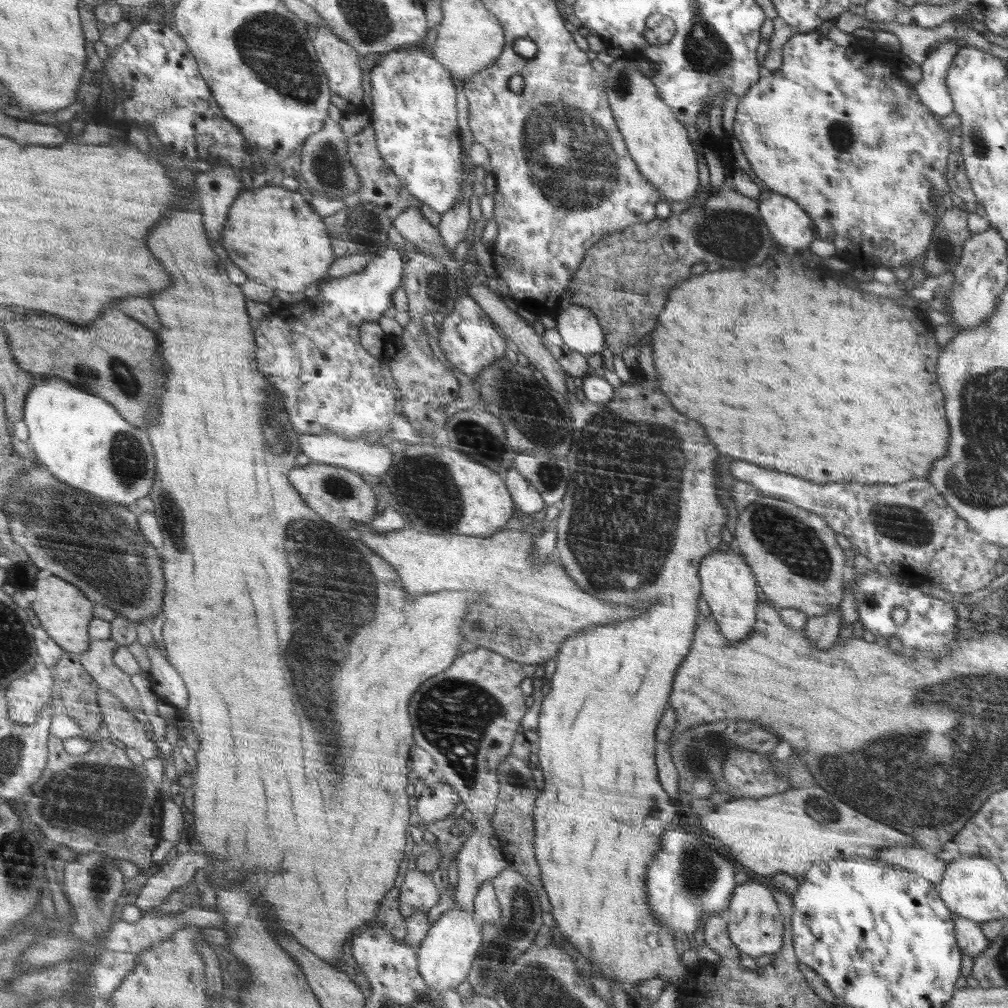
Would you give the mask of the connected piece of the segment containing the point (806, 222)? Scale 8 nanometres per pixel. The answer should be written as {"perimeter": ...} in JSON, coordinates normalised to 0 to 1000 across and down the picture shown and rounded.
{"perimeter":[[[755,189],[753,209],[772,244],[796,252],[810,238],[809,220],[789,199],[768,189]]]}

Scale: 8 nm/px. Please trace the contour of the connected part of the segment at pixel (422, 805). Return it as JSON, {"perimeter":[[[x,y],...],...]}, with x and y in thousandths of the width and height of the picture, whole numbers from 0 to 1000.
{"perimeter":[[[438,775],[428,781],[419,781],[419,790],[414,794],[414,806],[416,812],[428,816],[447,809],[457,795],[454,785]]]}

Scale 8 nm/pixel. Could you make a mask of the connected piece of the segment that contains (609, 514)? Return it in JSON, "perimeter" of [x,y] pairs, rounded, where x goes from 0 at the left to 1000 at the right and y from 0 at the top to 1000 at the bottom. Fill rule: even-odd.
{"perimeter":[[[405,205],[401,207],[392,217],[389,222],[393,228],[399,233],[401,238],[405,238],[415,246],[418,252],[425,254],[433,259],[437,259],[438,263],[442,263],[442,268],[446,269],[448,273],[452,273],[453,278],[457,284],[463,287],[464,294],[471,296],[472,300],[483,309],[484,314],[500,327],[500,331],[504,332],[506,338],[509,339],[511,347],[520,351],[533,365],[533,371],[543,378],[543,381],[548,387],[558,391],[566,407],[568,417],[568,436],[565,441],[563,456],[564,460],[565,474],[567,474],[567,486],[563,486],[562,493],[555,500],[556,510],[552,515],[552,531],[554,542],[554,556],[556,562],[560,565],[563,565],[564,573],[567,573],[572,581],[579,581],[579,585],[583,585],[583,589],[587,589],[590,593],[595,593],[599,597],[607,597],[607,599],[619,599],[625,603],[643,599],[645,603],[641,604],[639,608],[635,608],[633,612],[627,614],[619,614],[617,616],[609,616],[609,618],[599,618],[599,620],[587,620],[581,622],[581,625],[573,626],[571,630],[562,632],[556,647],[552,650],[553,661],[551,668],[547,674],[547,684],[542,688],[538,695],[533,727],[535,733],[533,738],[535,746],[533,747],[536,752],[536,760],[541,774],[540,786],[534,789],[530,802],[531,812],[531,843],[530,847],[534,860],[536,860],[536,871],[538,872],[538,880],[542,883],[546,897],[548,899],[548,909],[551,913],[552,920],[556,921],[562,929],[562,933],[565,937],[569,937],[577,948],[581,948],[585,952],[586,960],[591,958],[595,964],[599,964],[601,970],[611,970],[615,976],[619,978],[619,983],[624,986],[624,983],[629,982],[635,972],[643,972],[646,970],[656,970],[663,975],[670,975],[672,978],[681,972],[681,968],[687,965],[687,962],[679,956],[675,956],[673,946],[669,942],[669,927],[663,925],[663,921],[659,917],[655,917],[649,909],[647,903],[643,899],[643,883],[642,883],[642,869],[641,857],[645,853],[645,849],[649,849],[655,843],[655,831],[657,825],[661,823],[661,819],[667,815],[671,802],[665,798],[663,794],[663,787],[657,784],[655,776],[653,776],[653,769],[651,768],[651,758],[649,758],[649,726],[654,722],[654,716],[658,712],[658,707],[661,706],[663,694],[666,692],[665,685],[667,685],[667,675],[671,671],[671,665],[675,663],[675,657],[683,651],[683,645],[687,645],[687,637],[688,637],[689,626],[694,617],[692,594],[696,589],[696,577],[693,572],[693,563],[698,555],[710,548],[712,540],[716,538],[716,524],[722,520],[722,506],[716,502],[714,492],[712,492],[712,456],[714,456],[714,448],[710,446],[710,442],[696,433],[698,425],[696,421],[692,421],[690,417],[685,417],[683,413],[675,411],[669,407],[667,399],[655,391],[655,393],[645,393],[647,389],[641,387],[649,387],[653,385],[651,379],[645,379],[639,375],[635,365],[631,365],[626,369],[627,377],[617,380],[614,385],[609,386],[609,394],[603,399],[587,399],[580,397],[574,399],[571,392],[563,393],[563,385],[562,384],[561,369],[559,364],[555,362],[555,358],[547,351],[547,348],[539,342],[539,336],[532,328],[530,328],[527,321],[520,318],[514,313],[510,306],[492,293],[487,287],[480,284],[473,273],[462,273],[458,267],[456,256],[452,255],[450,251],[442,249],[440,238],[436,231],[434,225],[431,225],[425,217],[419,213],[416,205]],[[601,514],[643,514],[643,516],[601,516]]]}

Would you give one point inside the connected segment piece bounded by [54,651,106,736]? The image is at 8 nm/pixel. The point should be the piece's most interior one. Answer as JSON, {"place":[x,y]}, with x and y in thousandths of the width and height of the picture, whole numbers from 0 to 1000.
{"place":[79,685]}

